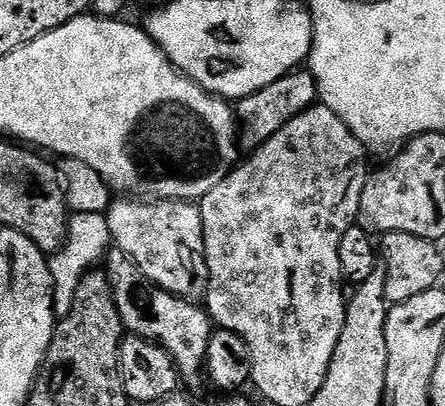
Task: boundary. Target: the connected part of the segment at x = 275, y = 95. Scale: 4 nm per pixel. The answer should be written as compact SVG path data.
M296 68L290 74L281 76L281 80L273 80L273 84L265 84L257 92L238 99L234 103L233 113L237 119L237 146L240 151L254 152L266 144L293 116L301 116L311 106L319 102L319 89L310 69Z

